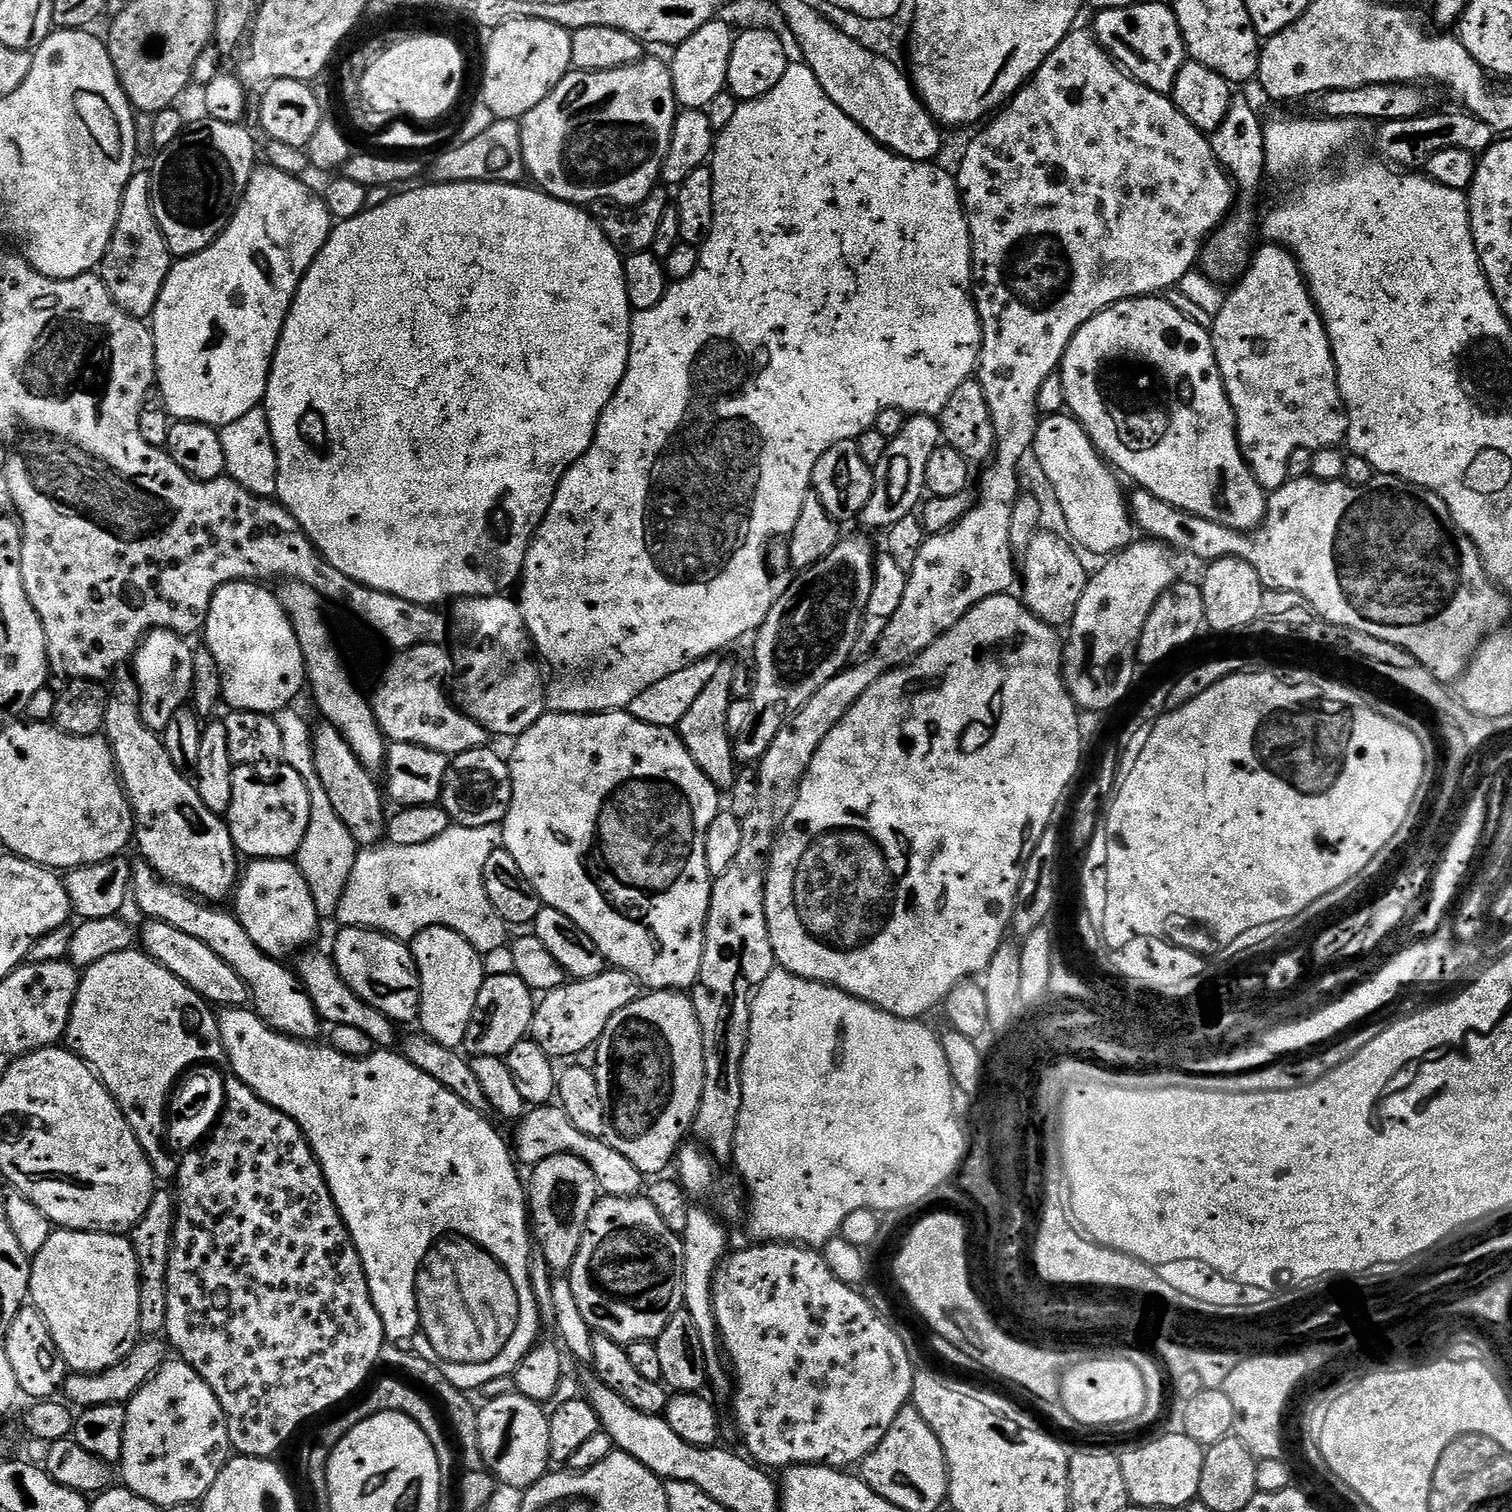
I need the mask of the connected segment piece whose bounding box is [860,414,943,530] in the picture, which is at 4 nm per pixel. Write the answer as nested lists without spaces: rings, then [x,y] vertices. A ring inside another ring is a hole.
[[[914,414],[906,420],[902,430],[889,439],[886,454],[873,469],[871,498],[861,512],[861,522],[870,528],[887,530],[902,518],[913,515],[926,492],[926,465],[942,439],[940,423],[935,417]]]

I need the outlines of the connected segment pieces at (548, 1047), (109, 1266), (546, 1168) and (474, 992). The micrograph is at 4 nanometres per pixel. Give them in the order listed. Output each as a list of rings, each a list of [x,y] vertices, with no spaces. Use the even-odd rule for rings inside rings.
[[[609,967],[594,978],[566,982],[562,987],[543,993],[539,997],[532,1019],[530,1038],[534,1042],[538,1042],[538,1046],[542,1046],[542,1050],[546,1050],[546,1054],[550,1057],[580,1058],[587,1048],[589,1051],[595,1049],[599,1044],[602,1034],[606,1030],[606,1022],[610,1022],[610,1018],[614,1018],[614,1014],[618,1014],[618,1010],[626,1010],[626,1006],[630,1006],[630,1002],[634,1002],[641,994],[640,981],[635,980],[629,972],[623,972],[621,968]]]
[[[67,1230],[53,1231],[52,1237],[42,1246],[40,1253],[32,1260],[32,1277],[30,1278],[31,1303],[42,1314],[46,1326],[50,1330],[50,1338],[54,1338],[54,1346],[62,1354],[64,1363],[72,1372],[101,1372],[118,1362],[122,1362],[132,1353],[132,1347],[141,1339],[140,1319],[138,1318],[138,1290],[140,1289],[140,1271],[136,1255],[132,1249],[131,1239],[124,1234],[113,1234],[111,1232],[70,1232]]]
[[[558,1154],[538,1162],[531,1169],[532,1177],[526,1180],[526,1199],[530,1213],[530,1232],[535,1247],[546,1258],[546,1266],[554,1274],[572,1271],[574,1258],[578,1258],[578,1246],[582,1246],[582,1234],[598,1199],[596,1175],[586,1162],[570,1154]]]
[[[449,928],[422,930],[410,941],[410,947],[420,975],[419,1027],[424,1035],[429,1036],[434,1042],[447,1048],[459,1049],[463,1045],[466,1030],[470,1026],[470,1018],[474,1014],[474,1002],[478,1002],[478,990],[482,990],[486,979],[483,955],[476,952],[474,946],[470,946],[470,942],[466,942],[466,938],[462,938],[462,934]]]

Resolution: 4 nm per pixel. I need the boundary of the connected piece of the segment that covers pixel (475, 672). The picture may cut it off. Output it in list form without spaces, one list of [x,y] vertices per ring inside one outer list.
[[[501,594],[499,596],[470,596],[459,601],[453,607],[456,609],[453,610],[452,616],[456,619],[456,628],[460,631],[460,640],[453,642],[452,652],[450,648],[450,656],[456,659],[456,696],[454,692],[454,703],[456,707],[461,712],[465,712],[474,722],[482,725],[493,737],[509,736],[509,738],[515,738],[523,734],[530,726],[534,726],[534,722],[538,722],[538,718],[544,715],[546,711],[546,676],[542,671],[541,665],[538,663],[537,657],[534,655],[534,641],[528,634],[528,627],[522,618],[520,605],[513,597],[512,600],[510,597],[511,595],[508,594]]]

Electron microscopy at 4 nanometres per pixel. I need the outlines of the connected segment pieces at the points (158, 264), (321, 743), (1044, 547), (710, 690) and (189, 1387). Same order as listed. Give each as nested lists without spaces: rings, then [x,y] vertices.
[[[133,171],[128,179],[118,210],[118,222],[114,226],[110,246],[100,262],[98,275],[110,290],[114,302],[118,302],[118,306],[126,310],[126,314],[148,318],[156,308],[158,294],[162,294],[162,286],[172,268],[174,257],[166,246],[158,218],[154,218],[150,194],[152,177],[147,171],[140,171]]]
[[[327,722],[321,725],[320,729],[317,727],[313,731],[312,740],[314,766],[317,768],[318,778],[322,780],[323,789],[326,790],[335,813],[346,824],[357,843],[360,846],[379,845],[386,836],[386,800],[382,795],[381,785],[380,788],[376,785],[377,777],[365,770],[339,730]]]
[[[1039,531],[1022,556],[1022,584],[1024,580],[1022,602],[1038,619],[1050,625],[1071,625],[1078,602],[1084,596],[1088,585],[1088,577],[1073,545],[1065,537]]]
[[[722,662],[718,666],[718,674],[710,678],[710,682],[703,688],[702,694],[690,706],[686,718],[682,718],[679,726],[680,740],[686,746],[690,758],[710,778],[710,782],[717,790],[731,790],[738,771],[738,761],[734,755],[734,738],[726,730],[726,714],[733,702],[732,683],[736,665],[732,662]]]
[[[169,1358],[160,1369],[138,1389],[126,1405],[126,1430],[118,1472],[124,1475],[123,1487],[146,1498],[157,1509],[166,1510],[179,1504],[196,1504],[214,1486],[214,1478],[228,1464],[234,1449],[226,1426],[226,1418],[214,1390],[202,1382],[194,1370],[179,1358]]]

